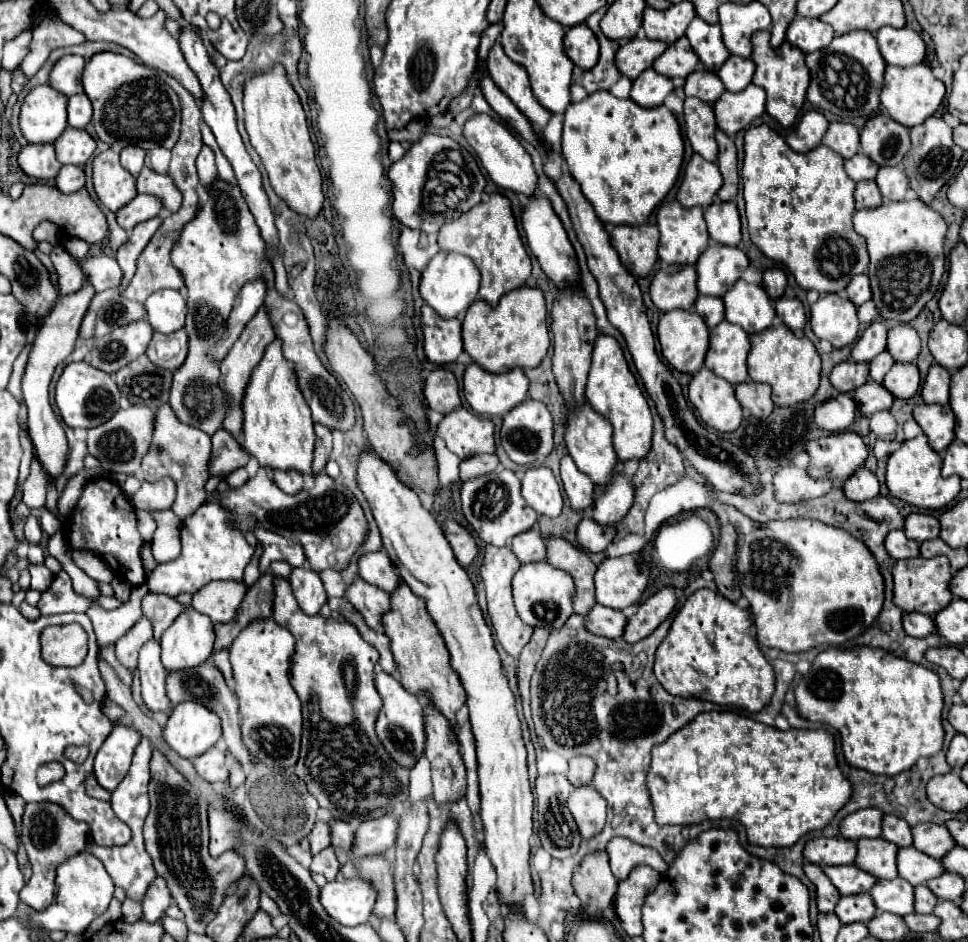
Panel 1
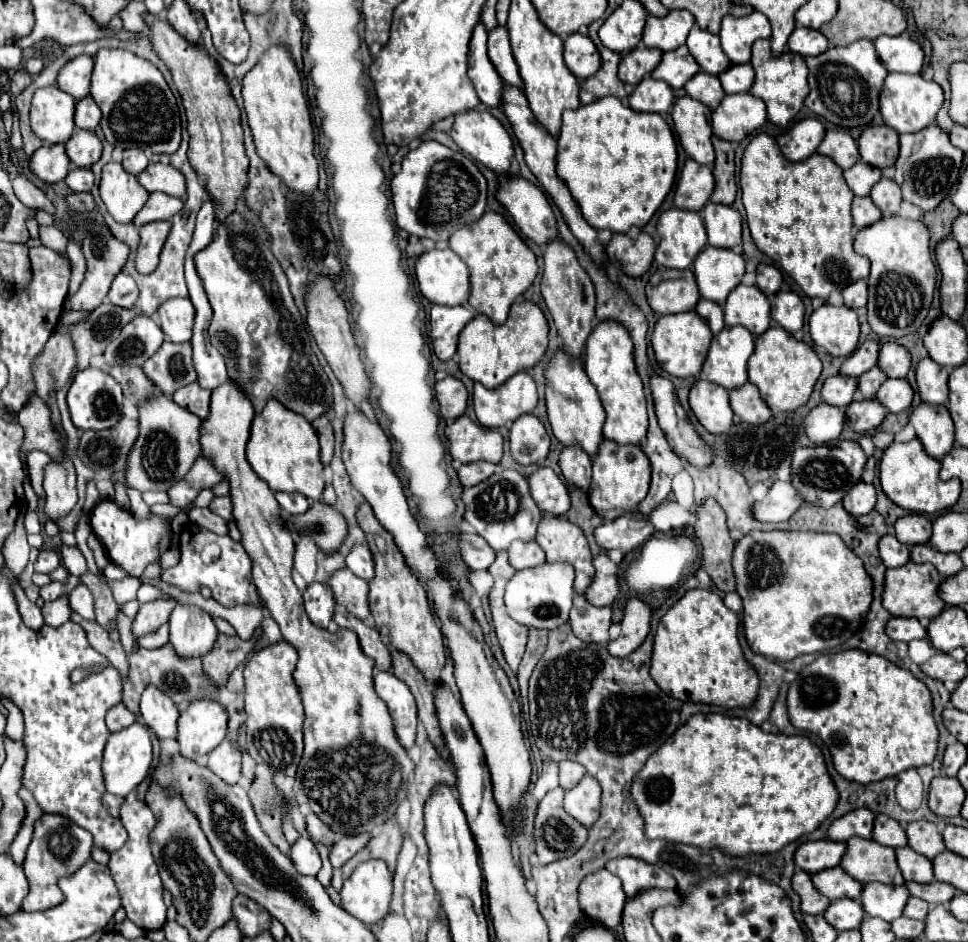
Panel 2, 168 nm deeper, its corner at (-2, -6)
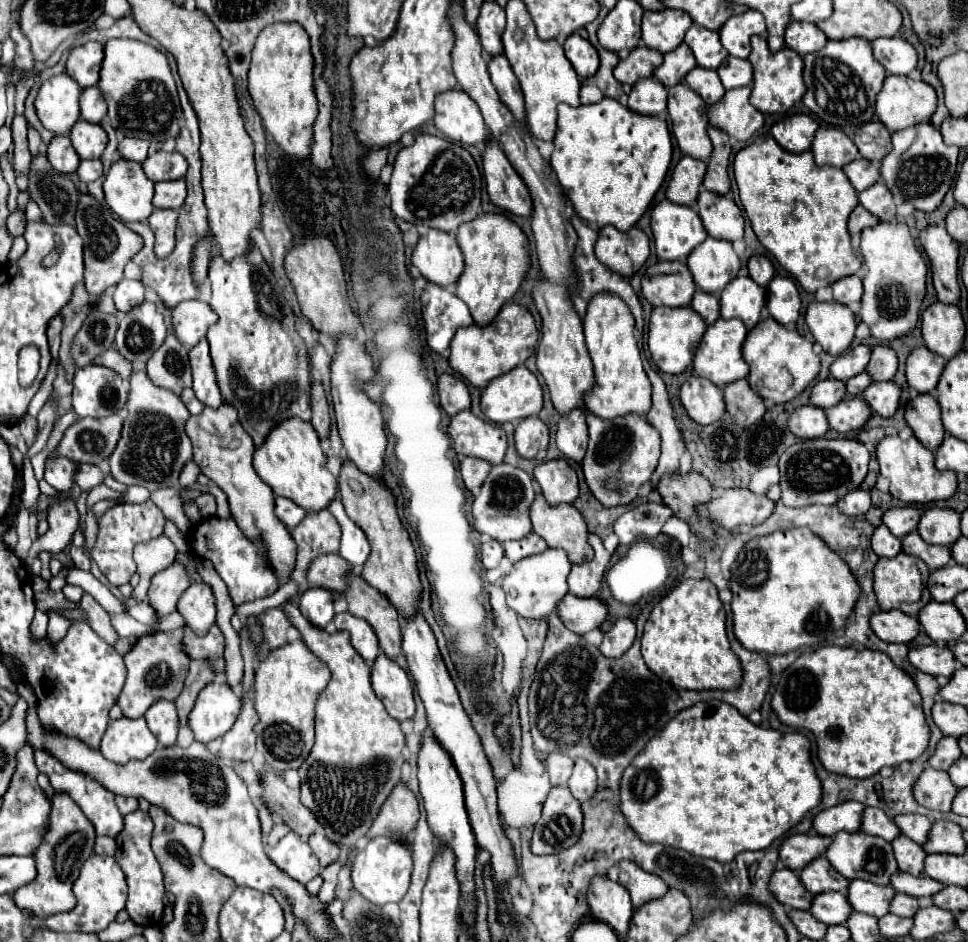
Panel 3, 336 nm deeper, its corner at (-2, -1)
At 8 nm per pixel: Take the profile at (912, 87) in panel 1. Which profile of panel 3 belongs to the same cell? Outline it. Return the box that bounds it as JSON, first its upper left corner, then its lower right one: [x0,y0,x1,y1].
[876,76,936,132]

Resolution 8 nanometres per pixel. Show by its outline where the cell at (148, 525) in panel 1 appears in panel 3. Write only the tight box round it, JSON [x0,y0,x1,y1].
[124,486,150,504]

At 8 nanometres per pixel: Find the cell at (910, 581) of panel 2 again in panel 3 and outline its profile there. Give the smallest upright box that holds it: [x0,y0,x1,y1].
[874,552,932,616]

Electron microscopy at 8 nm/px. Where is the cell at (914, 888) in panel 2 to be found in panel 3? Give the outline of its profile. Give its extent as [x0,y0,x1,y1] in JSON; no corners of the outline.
[890,872,944,898]

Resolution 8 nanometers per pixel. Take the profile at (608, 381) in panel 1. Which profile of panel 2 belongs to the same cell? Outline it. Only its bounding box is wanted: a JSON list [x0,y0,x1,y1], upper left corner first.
[584,321,648,445]

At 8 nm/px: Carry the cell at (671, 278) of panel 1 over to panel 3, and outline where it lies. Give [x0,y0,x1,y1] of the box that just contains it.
[642,262,696,306]

